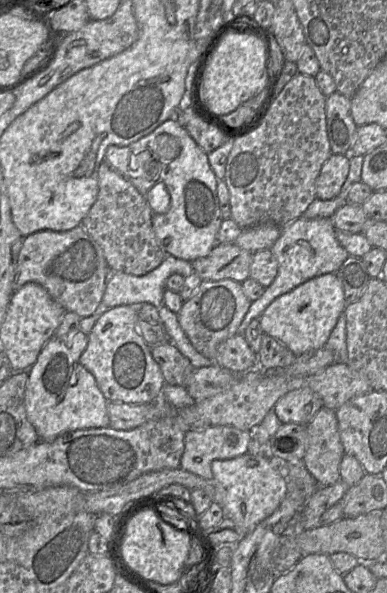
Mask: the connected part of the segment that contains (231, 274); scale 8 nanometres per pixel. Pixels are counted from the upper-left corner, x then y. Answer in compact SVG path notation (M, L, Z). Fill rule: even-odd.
M234 243L216 244L208 255L194 260L193 271L202 281L232 279L239 283L250 277L253 253Z

